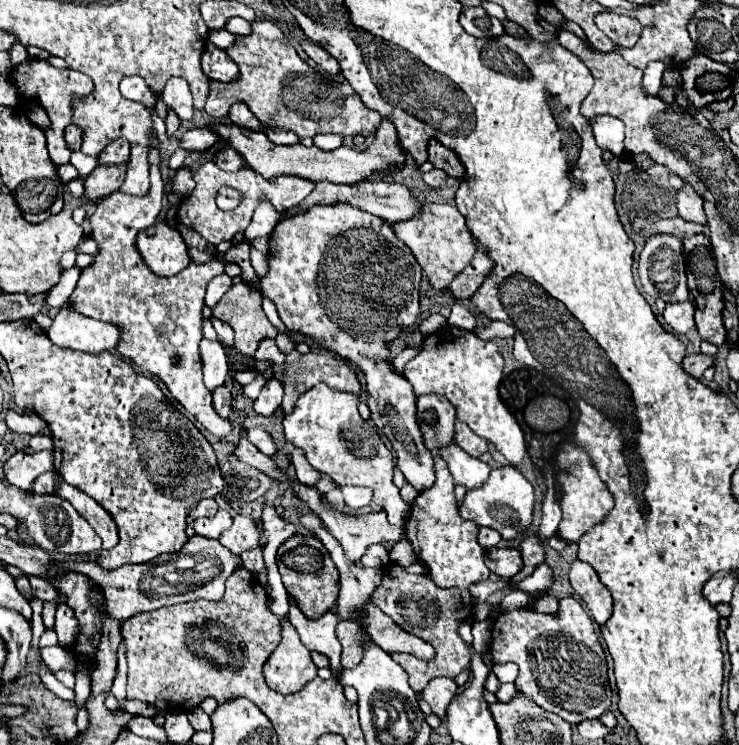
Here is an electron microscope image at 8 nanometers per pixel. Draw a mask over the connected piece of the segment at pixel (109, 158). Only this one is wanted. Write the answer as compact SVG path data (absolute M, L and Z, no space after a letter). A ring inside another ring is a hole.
M116 138L112 144L104 148L104 152L98 156L102 164L122 164L130 156L130 144L128 140Z

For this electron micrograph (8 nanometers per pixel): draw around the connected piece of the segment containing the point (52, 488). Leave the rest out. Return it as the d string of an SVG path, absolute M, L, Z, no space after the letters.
M44 472L32 484L32 494L42 496L42 494L54 494L54 492L56 492L56 474L54 472Z

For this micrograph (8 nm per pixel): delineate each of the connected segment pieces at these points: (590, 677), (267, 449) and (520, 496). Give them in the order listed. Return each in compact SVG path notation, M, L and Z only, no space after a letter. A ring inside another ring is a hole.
M566 596L560 600L560 614L540 614L532 608L524 610L512 610L502 612L500 618L492 622L492 642L490 652L494 656L494 662L516 662L520 668L520 674L516 678L516 688L524 692L528 698L532 698L538 706L544 710L550 710L564 718L570 724L580 724L584 720L600 718L610 708L612 690L606 676L606 656L600 646L600 640L594 632L592 620L582 608L582 604L574 596Z
M258 426L258 428L246 428L244 438L250 440L260 452L264 452L264 454L268 454L268 456L278 454L278 448L276 448L272 436L270 436L262 426Z
M512 466L492 468L492 476L480 486L466 492L464 502L458 506L460 516L464 520L474 520L478 526L494 528L502 534L504 540L512 540L522 536L532 522L532 506L534 506L534 490L532 484L520 474L520 470Z

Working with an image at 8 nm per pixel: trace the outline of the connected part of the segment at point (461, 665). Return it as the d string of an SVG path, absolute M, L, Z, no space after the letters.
M390 562L384 566L384 580L380 582L380 588L372 592L372 602L376 602L376 606L388 614L402 630L430 642L436 650L436 656L428 662L409 654L392 654L392 658L408 672L414 692L424 690L436 676L454 678L462 670L470 670L470 652L458 634L460 620L468 618L472 612L470 606L474 606L474 600L466 588L438 588L428 576L404 572L402 566Z

